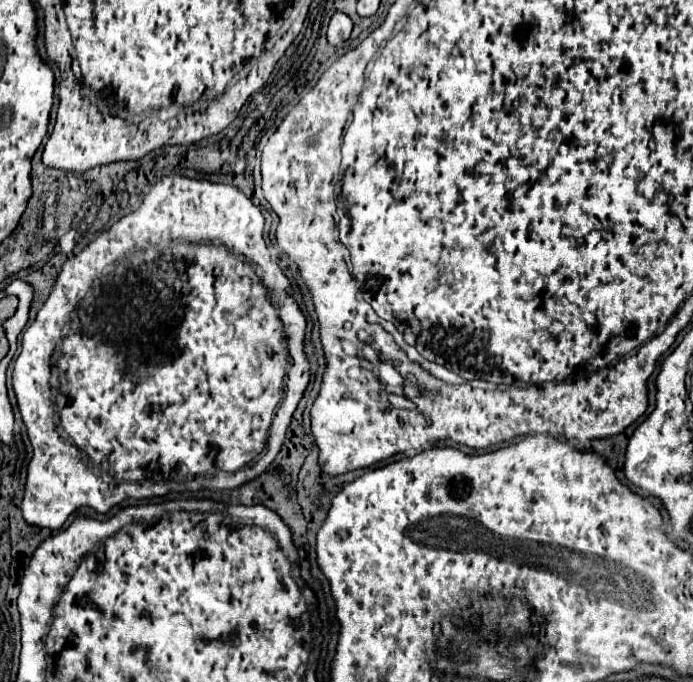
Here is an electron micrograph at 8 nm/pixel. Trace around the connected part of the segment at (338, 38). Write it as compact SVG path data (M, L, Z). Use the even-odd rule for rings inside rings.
M335 14L329 22L329 30L327 30L327 40L329 44L333 46L339 46L343 42L349 40L351 36L351 30L353 30L353 22L347 14Z

